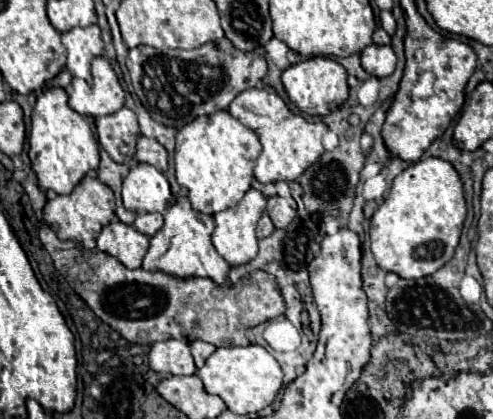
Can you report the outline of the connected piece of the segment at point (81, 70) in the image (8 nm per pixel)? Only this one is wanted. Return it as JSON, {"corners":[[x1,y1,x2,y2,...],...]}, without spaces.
{"corners":[[74,27,66,33,62,33,62,45,66,47,68,61,66,69,72,73,72,77,90,77,90,59,102,55,102,37,100,27]]}

